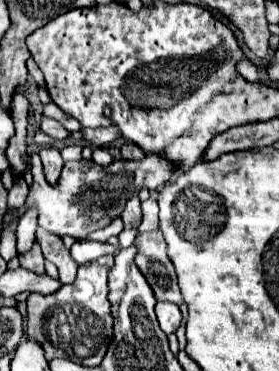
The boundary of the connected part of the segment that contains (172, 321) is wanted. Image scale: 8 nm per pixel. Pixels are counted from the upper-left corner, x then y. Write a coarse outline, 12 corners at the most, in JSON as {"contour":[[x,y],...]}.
{"contour":[[159,301],[155,313],[165,335],[181,323],[179,307]]}

